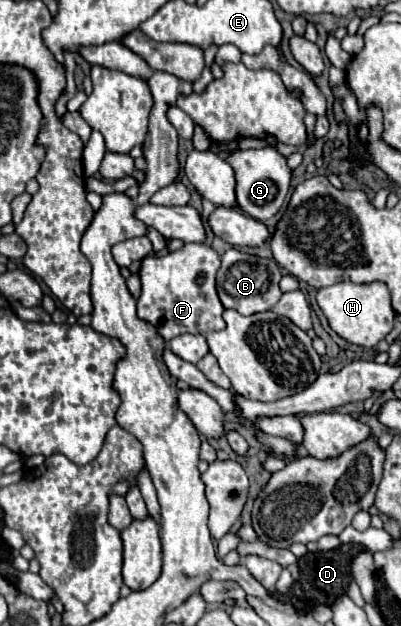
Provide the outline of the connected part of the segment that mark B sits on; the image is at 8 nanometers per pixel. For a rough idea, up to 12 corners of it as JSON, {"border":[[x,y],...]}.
{"border":[[232,247],[218,297],[242,315],[280,299],[278,263]]}

